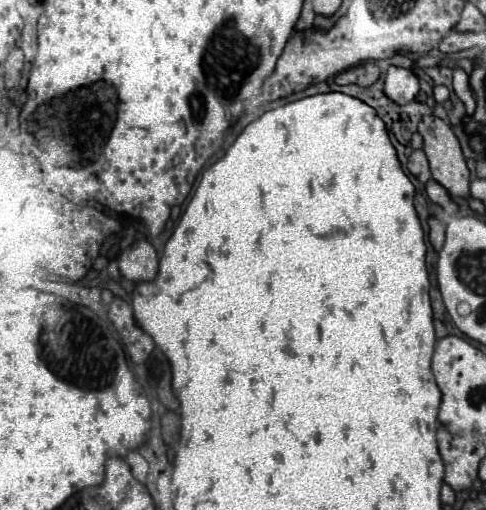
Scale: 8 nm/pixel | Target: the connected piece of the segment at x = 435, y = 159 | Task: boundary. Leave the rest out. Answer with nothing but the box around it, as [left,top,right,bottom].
[419,116,469,198]

